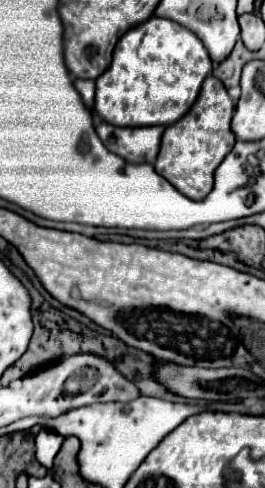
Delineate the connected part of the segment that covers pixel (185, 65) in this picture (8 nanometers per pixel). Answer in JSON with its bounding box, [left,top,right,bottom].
[96,16,212,126]

